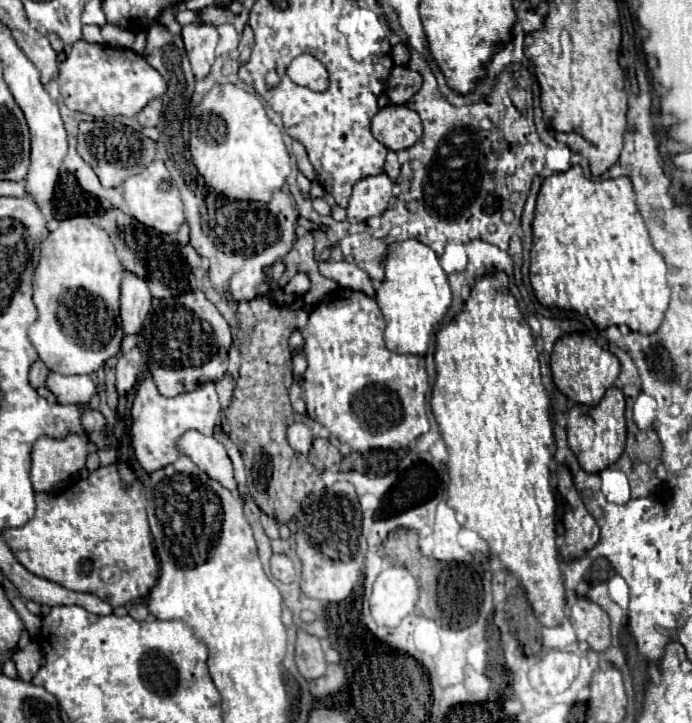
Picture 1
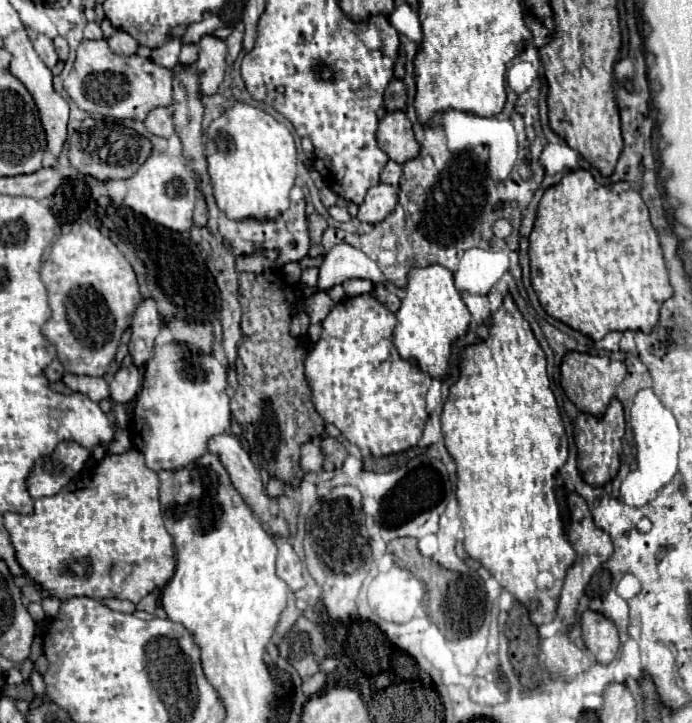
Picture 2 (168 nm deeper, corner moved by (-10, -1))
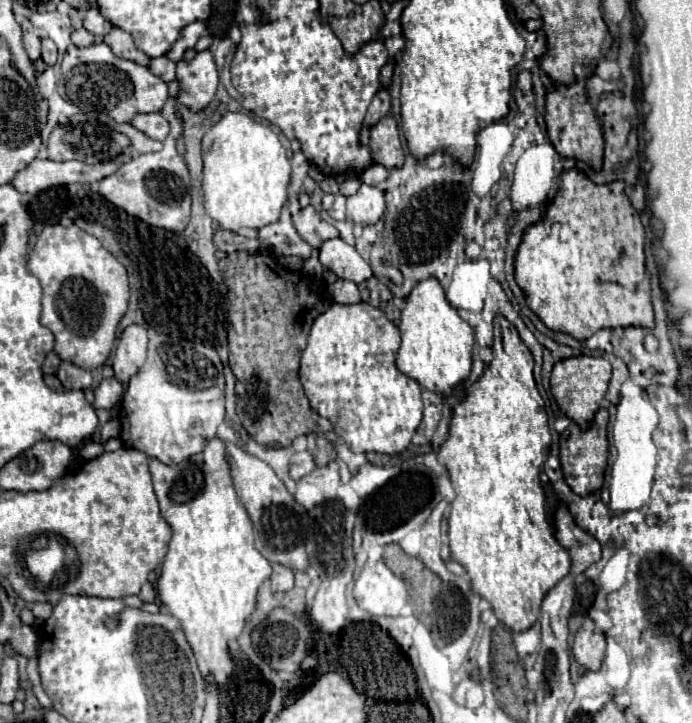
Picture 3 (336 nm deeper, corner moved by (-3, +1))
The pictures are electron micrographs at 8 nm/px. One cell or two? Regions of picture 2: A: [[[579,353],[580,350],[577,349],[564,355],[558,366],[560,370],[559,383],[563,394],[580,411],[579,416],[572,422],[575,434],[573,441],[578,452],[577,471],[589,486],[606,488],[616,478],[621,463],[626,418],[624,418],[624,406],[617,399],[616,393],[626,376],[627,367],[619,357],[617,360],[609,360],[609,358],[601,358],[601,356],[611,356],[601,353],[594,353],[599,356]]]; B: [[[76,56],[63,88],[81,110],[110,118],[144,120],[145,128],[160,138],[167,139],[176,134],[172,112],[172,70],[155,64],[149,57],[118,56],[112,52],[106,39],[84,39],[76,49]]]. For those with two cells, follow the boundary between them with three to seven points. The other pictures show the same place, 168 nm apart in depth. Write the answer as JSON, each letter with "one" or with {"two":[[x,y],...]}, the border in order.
{"A":{"two":[[615,397],[607,404],[606,410],[599,418],[588,413],[580,413]]},"B":{"two":[[171,107],[155,107],[144,117],[144,120]]}}

